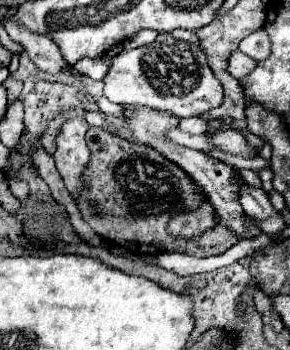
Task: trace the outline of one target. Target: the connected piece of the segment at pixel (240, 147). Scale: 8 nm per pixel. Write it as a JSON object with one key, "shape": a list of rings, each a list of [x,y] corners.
{"shape":[[[220,129],[218,133],[214,133],[214,137],[210,137],[210,141],[222,149],[222,151],[230,151],[230,153],[242,153],[246,157],[256,155],[254,149],[246,143],[244,135],[240,131],[232,131],[232,129]]]}

